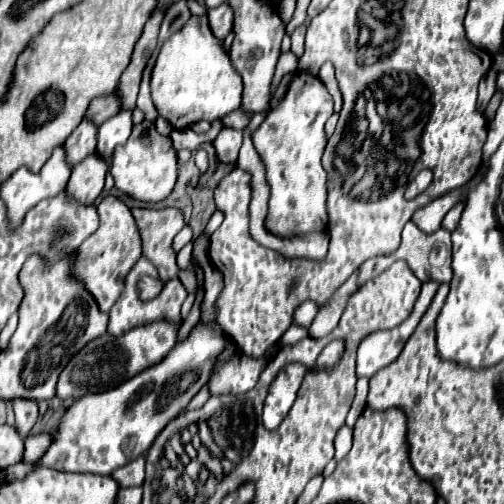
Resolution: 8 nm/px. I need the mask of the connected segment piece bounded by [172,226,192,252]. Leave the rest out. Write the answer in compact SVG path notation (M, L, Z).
M184 226L184 228L180 230L180 234L174 238L174 244L172 244L172 246L174 246L176 252L180 252L190 240L192 240L192 230L190 230L188 226Z

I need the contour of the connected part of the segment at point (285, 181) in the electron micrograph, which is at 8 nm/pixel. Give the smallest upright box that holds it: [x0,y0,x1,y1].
[252,72,334,236]

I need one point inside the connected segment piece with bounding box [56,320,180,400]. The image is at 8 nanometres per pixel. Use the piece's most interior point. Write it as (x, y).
(104, 363)

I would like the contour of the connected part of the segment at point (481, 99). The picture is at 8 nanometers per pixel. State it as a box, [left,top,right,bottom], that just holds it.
[477,69,497,111]

